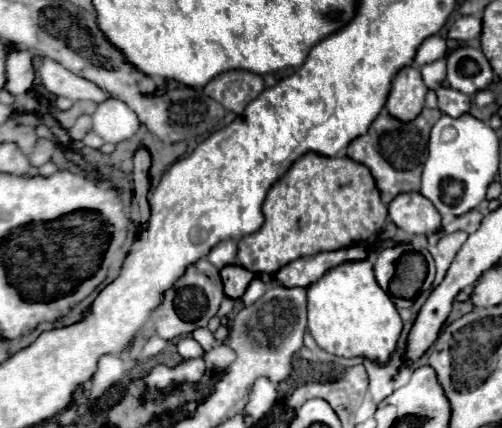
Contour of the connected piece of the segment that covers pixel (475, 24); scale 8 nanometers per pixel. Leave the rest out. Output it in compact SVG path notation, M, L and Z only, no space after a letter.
M461 16L451 24L447 38L473 40L473 38L479 38L479 34L481 34L481 20L475 16Z

